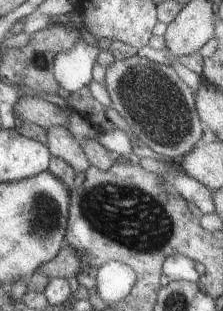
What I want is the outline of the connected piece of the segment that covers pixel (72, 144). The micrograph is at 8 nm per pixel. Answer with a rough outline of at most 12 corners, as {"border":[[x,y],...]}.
{"border":[[66,126],[47,130],[47,148],[76,173],[91,165],[81,139]]}

